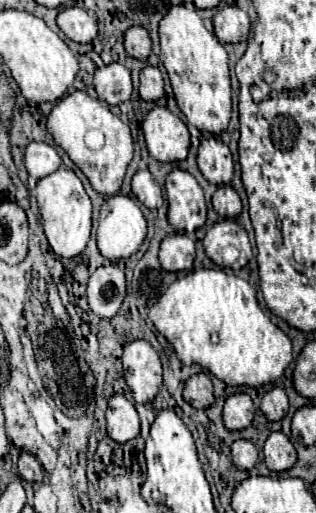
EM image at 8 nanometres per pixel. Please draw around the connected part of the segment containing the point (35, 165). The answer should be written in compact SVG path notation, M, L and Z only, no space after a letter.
M32 141L26 147L24 165L26 165L30 177L42 179L42 177L58 171L60 165L62 165L62 159L52 145L48 145L44 141Z

